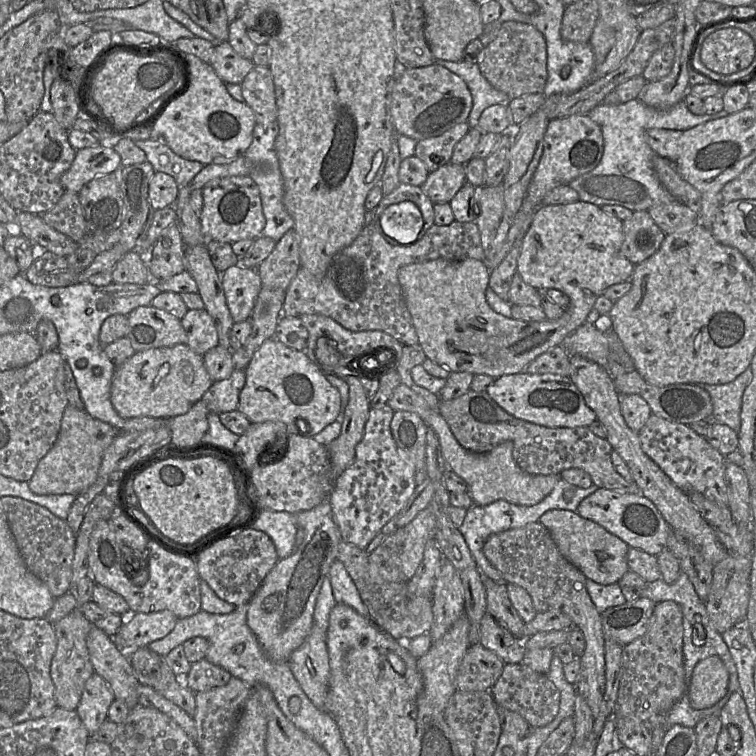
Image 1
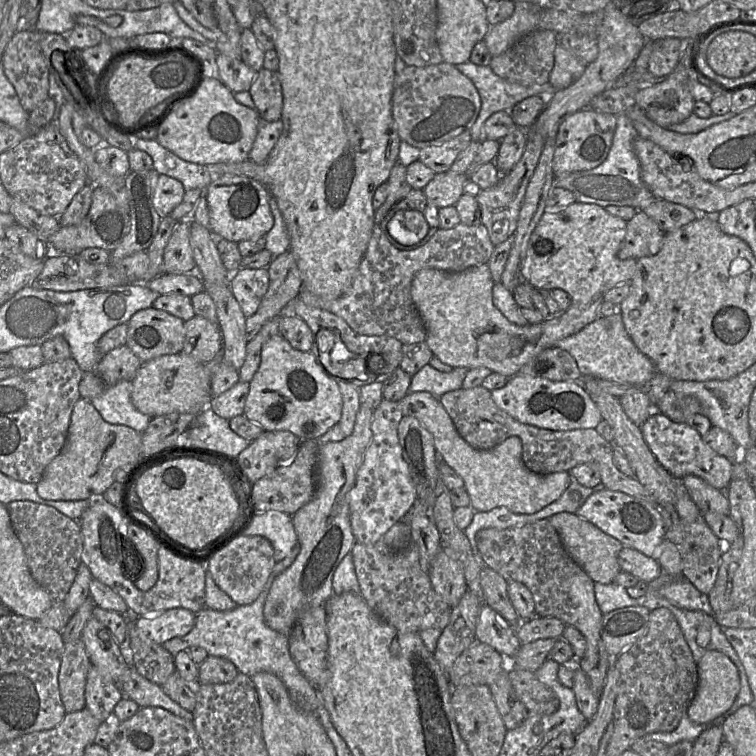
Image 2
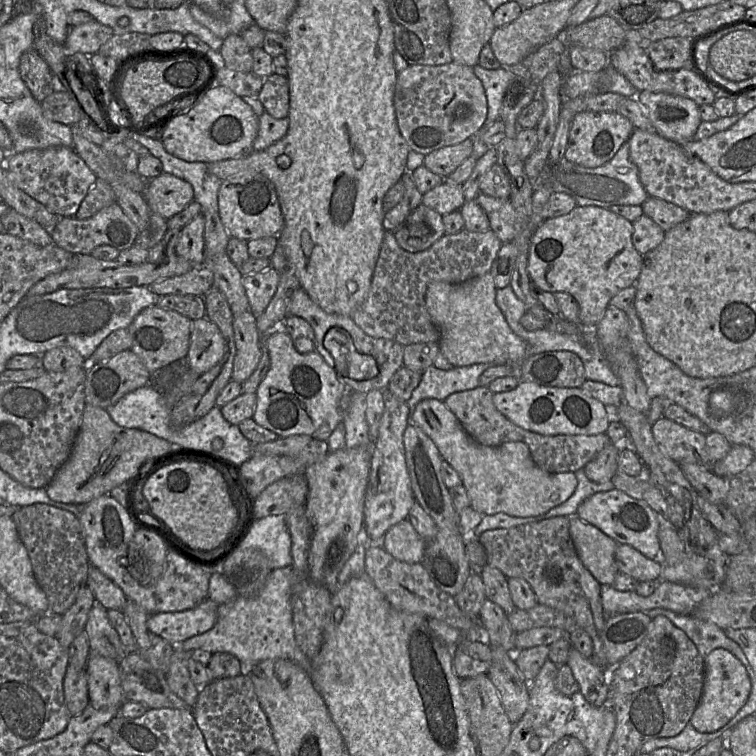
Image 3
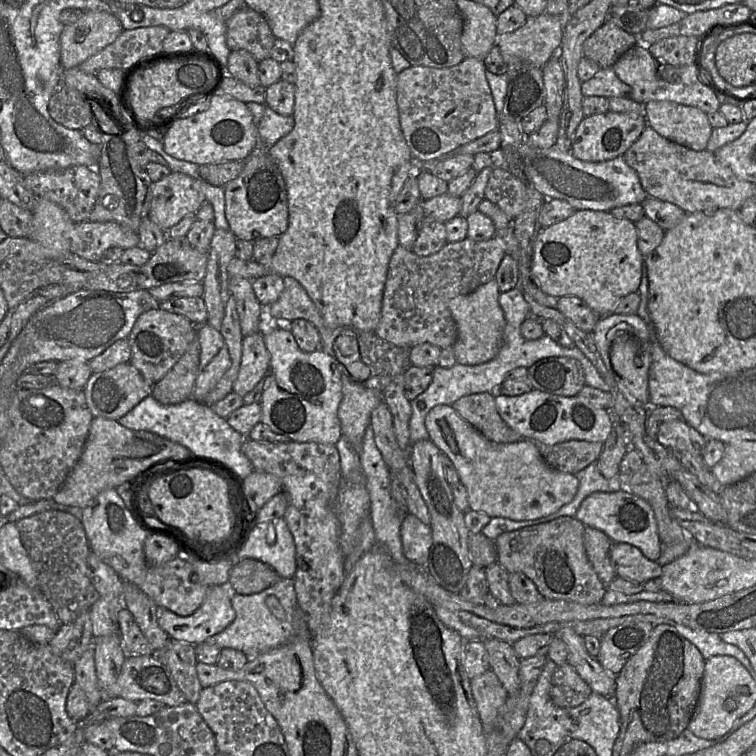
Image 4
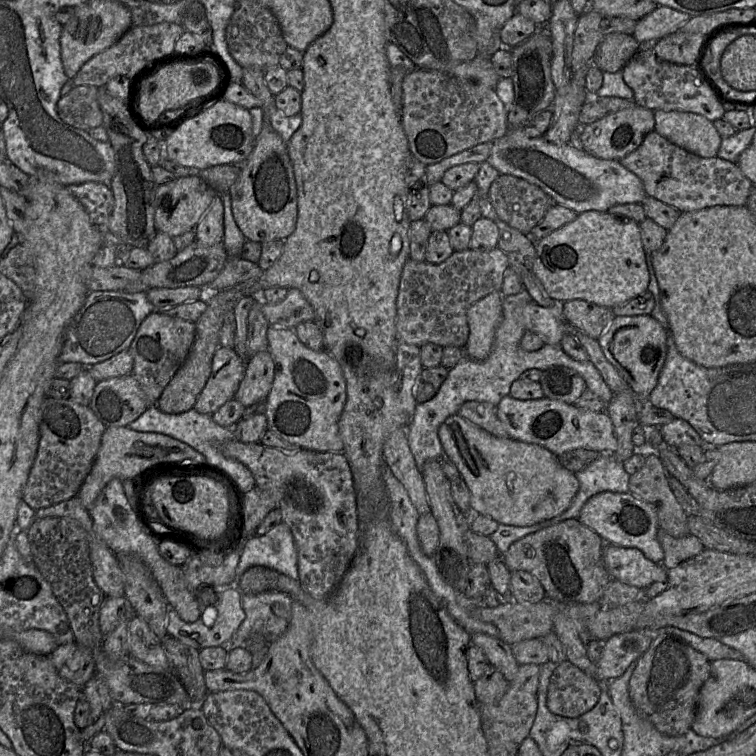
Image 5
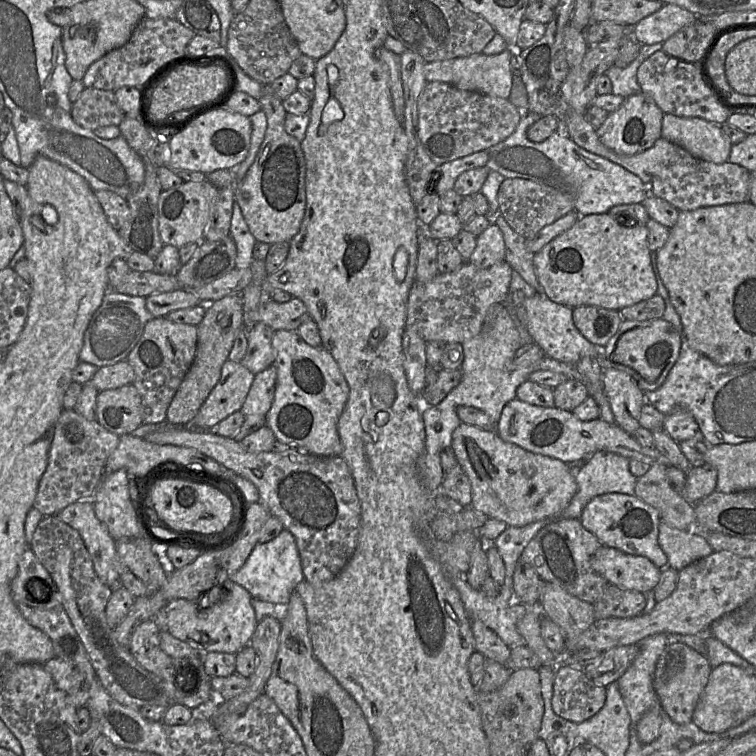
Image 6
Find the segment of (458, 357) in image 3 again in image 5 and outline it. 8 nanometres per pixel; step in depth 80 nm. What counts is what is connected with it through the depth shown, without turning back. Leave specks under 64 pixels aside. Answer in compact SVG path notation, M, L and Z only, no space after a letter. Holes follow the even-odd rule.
M493 292L474 303L467 312L469 337L464 352L474 360L484 360L491 353L495 333L502 321L500 292Z

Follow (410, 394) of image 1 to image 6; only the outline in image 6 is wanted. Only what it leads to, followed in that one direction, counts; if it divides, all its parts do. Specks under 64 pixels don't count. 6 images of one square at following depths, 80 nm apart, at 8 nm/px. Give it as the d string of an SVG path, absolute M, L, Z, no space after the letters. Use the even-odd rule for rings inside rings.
M461 423L452 434L451 447L458 463L471 482L471 508L482 512L489 518L504 521L508 526L522 527L560 514L577 492L573 466L565 462L537 454L504 441L496 431L487 431L476 426Z

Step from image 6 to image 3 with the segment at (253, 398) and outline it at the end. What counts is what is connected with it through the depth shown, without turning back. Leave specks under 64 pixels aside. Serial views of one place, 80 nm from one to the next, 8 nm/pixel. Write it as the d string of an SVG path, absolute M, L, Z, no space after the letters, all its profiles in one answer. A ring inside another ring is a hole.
M250 311L235 315L233 331L236 355L233 363L232 380L242 384L255 371L261 359L261 334L256 326L256 318Z

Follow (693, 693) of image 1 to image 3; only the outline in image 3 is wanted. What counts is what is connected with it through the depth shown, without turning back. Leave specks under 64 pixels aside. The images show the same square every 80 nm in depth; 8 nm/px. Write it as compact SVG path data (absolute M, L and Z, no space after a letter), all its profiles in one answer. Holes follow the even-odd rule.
M714 649L704 661L702 695L690 723L698 732L712 733L723 728L745 705L751 692L751 681L743 664L726 649Z

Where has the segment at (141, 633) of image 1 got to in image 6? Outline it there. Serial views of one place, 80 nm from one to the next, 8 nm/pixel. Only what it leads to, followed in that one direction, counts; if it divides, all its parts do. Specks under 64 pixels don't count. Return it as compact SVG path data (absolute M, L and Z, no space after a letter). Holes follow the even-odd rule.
M227 580L202 593L195 601L176 599L163 609L163 628L172 636L187 642L201 653L227 652L238 653L249 645L258 624L255 610L251 604L252 595L241 585ZM203 600L215 605L199 606Z

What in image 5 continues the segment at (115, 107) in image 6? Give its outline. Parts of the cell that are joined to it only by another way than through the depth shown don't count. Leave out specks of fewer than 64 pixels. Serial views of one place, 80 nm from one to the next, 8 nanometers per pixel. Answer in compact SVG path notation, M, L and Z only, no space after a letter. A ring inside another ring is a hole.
M75 86L57 103L60 119L69 126L89 131L103 126L104 115L98 101L99 88Z

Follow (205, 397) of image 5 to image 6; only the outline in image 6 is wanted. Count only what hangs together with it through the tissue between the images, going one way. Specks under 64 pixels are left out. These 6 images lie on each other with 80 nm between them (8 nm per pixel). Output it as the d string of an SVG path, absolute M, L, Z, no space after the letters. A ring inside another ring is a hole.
M227 360L221 377L191 421L191 428L212 430L219 422L240 411L254 380L242 363Z

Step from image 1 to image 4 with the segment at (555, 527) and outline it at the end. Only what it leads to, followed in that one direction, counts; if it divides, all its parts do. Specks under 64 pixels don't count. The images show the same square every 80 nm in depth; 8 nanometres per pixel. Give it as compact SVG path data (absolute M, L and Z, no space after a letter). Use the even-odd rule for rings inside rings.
M585 527L584 547L587 557L599 579L608 585L615 577L616 572L610 558L610 550L614 542L602 531Z

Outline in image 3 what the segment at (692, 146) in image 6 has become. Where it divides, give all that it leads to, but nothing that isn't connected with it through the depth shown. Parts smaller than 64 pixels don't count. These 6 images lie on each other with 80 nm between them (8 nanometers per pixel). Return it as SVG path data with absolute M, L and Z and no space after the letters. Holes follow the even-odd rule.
M637 91L635 98L660 136L679 145L694 138L702 119L692 99L651 91Z

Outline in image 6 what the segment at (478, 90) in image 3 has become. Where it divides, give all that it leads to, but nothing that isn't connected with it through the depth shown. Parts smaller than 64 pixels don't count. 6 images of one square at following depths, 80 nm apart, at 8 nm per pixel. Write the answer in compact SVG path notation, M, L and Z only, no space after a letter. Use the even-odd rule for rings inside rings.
M427 81L417 109L418 141L437 165L488 150L502 142L514 132L523 113L508 99L462 90L440 81Z

